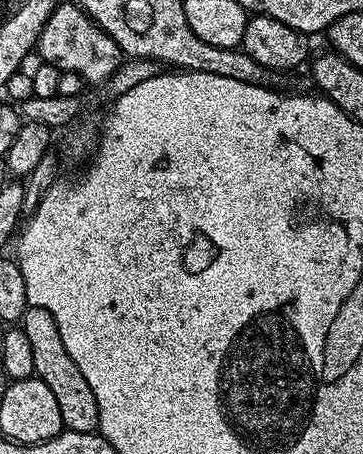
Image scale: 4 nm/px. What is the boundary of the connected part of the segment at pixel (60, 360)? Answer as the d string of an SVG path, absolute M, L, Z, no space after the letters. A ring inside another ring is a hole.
M28 306L26 312L23 313L20 326L32 348L34 375L40 381L44 381L44 385L48 385L48 390L56 396L56 405L60 405L63 428L76 433L97 432L96 397L92 397L92 388L88 385L88 380L84 378L84 373L80 373L76 361L72 361L68 349L64 349L60 329L56 329L56 320L52 318L52 313L48 313L48 309Z

